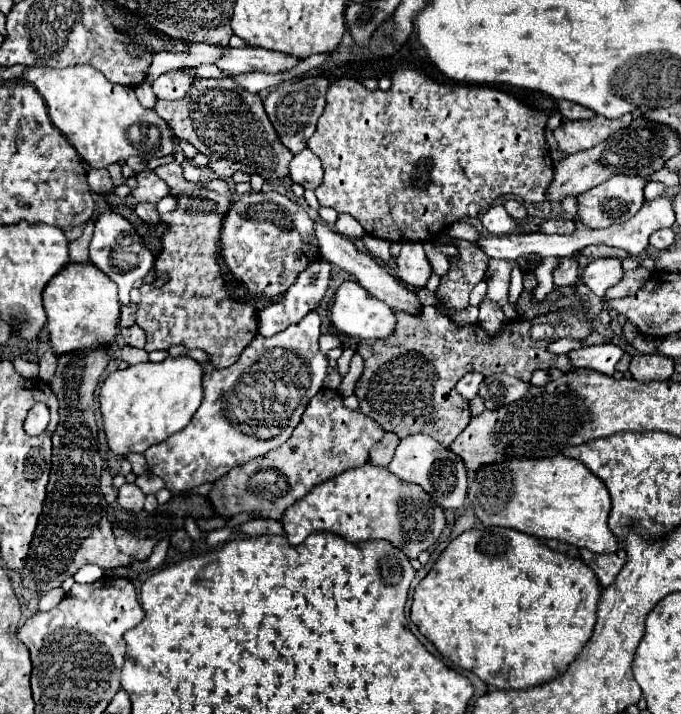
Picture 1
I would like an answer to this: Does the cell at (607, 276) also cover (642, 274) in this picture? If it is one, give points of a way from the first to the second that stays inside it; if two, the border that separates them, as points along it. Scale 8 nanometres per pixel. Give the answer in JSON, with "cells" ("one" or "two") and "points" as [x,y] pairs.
{"cells":"two","points":[[603,298],[605,292],[609,290],[610,287],[613,287],[616,283],[619,283],[622,280],[623,274],[625,272]]}

